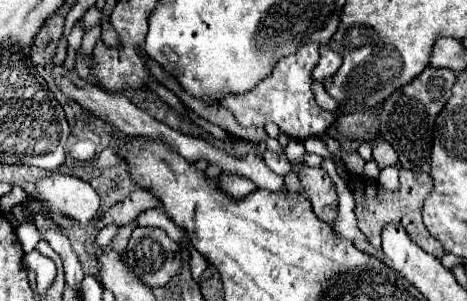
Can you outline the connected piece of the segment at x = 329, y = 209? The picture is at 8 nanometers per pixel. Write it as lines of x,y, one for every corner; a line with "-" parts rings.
301,167
299,177
313,205
313,213
321,221
333,223
337,216
338,197
331,177
321,167

